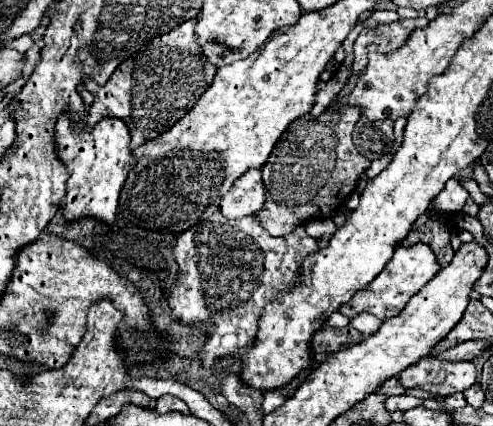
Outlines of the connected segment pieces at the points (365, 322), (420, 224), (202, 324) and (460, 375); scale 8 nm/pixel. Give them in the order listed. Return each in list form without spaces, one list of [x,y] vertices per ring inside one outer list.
[[[369,313],[357,315],[357,317],[351,321],[351,325],[353,325],[357,331],[361,331],[363,335],[375,333],[375,331],[381,327],[381,323],[383,323],[383,321],[379,321],[377,317],[373,317],[373,315],[369,315]]]
[[[425,211],[413,225],[411,233],[401,241],[401,245],[415,245],[415,243],[427,243],[433,253],[437,255],[437,261],[441,267],[447,267],[453,259],[451,249],[451,233],[449,229],[455,225],[453,213],[439,213],[439,211]]]
[[[215,211],[207,221],[201,221],[199,225],[191,227],[189,231],[177,237],[173,245],[173,253],[181,269],[181,275],[173,285],[169,307],[175,319],[193,323],[207,335],[207,345],[201,351],[201,361],[205,369],[211,368],[211,363],[217,357],[233,355],[235,351],[253,345],[257,335],[257,321],[263,313],[265,301],[269,301],[277,293],[295,285],[295,279],[299,277],[301,261],[307,255],[315,253],[317,249],[319,249],[317,239],[309,237],[303,225],[297,227],[287,237],[269,237],[269,233],[261,227],[255,215],[243,217],[243,219],[227,219],[221,215],[221,211]]]
[[[423,357],[419,363],[407,367],[399,373],[403,387],[419,387],[433,395],[453,395],[463,393],[475,383],[477,371],[471,361],[439,361],[433,357]]]

